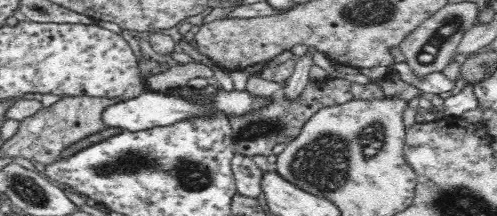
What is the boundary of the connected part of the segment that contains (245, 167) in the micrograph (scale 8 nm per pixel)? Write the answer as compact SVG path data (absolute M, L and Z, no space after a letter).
M239 152L231 160L234 173L236 190L241 195L249 198L257 198L261 195L261 177L263 171L257 167L253 156L241 155Z

